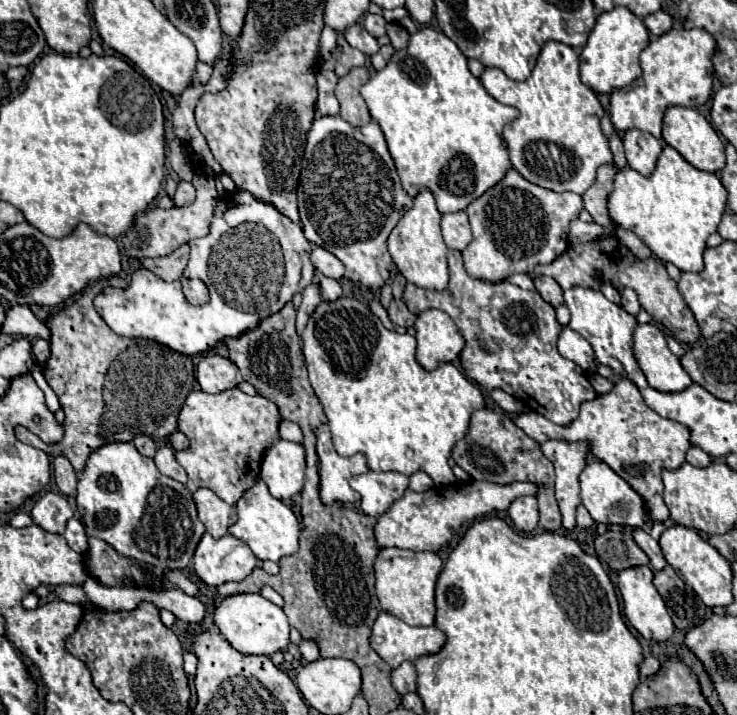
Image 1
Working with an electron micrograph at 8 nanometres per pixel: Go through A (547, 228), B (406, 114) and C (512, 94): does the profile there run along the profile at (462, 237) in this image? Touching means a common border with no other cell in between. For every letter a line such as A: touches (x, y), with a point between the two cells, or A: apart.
A: touches (470, 230)
B: touches (453, 211)
C: apart

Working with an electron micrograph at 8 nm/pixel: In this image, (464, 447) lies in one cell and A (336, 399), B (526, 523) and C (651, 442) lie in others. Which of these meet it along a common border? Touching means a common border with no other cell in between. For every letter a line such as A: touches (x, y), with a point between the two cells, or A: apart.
A: touches (467, 429)
B: touches (538, 511)
C: touches (524, 431)

